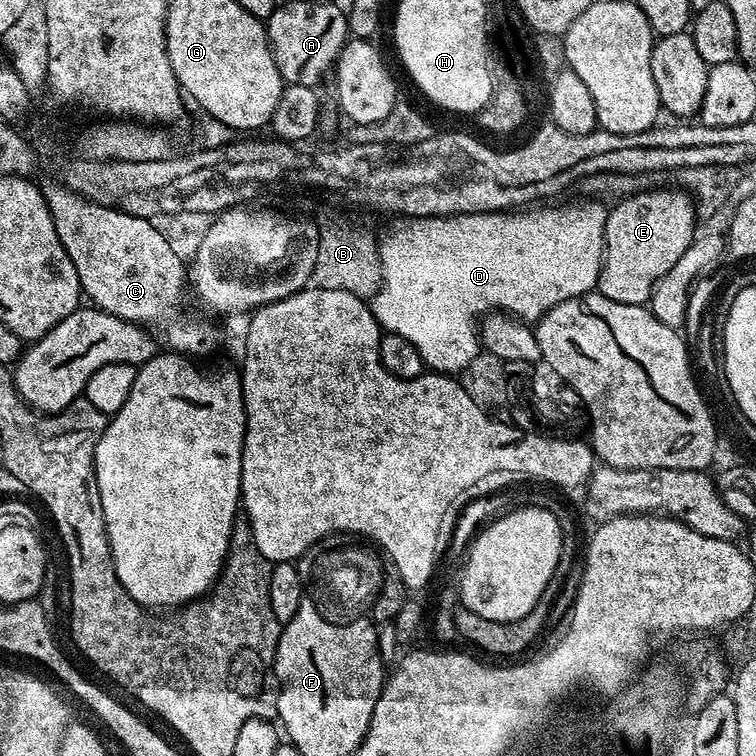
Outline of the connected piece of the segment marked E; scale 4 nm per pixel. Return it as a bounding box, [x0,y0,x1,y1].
[598,186,698,305]

